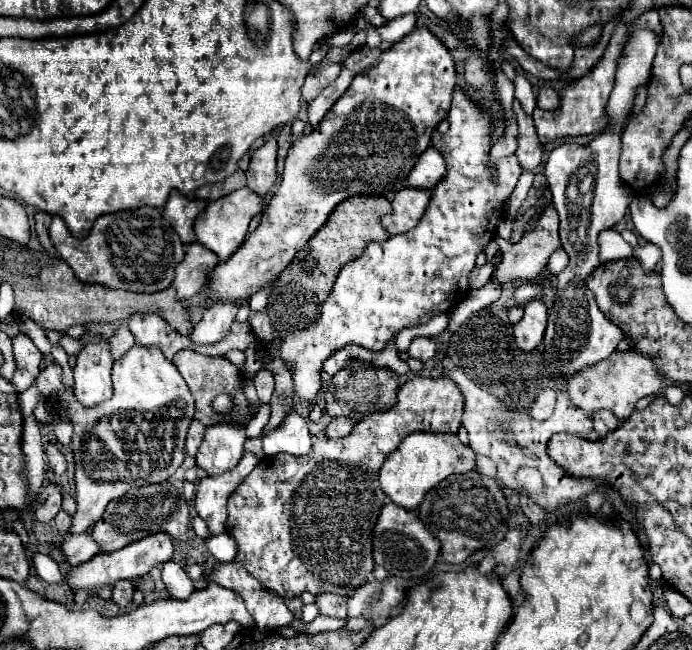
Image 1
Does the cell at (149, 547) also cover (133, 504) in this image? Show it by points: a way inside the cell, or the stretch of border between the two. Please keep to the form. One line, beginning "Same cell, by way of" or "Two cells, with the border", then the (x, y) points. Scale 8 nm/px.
Two cells, with the border (120, 548), (160, 532), (169, 534), (172, 540)

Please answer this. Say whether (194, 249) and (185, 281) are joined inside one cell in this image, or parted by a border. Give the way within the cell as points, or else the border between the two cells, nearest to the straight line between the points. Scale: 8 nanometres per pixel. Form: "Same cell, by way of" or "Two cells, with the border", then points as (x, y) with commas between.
Same cell, by way of (185, 280)

